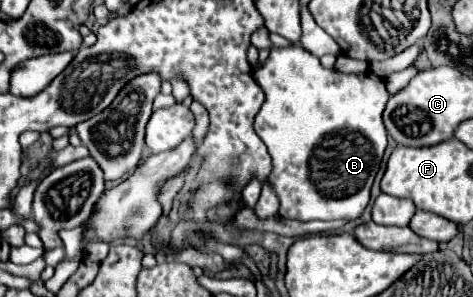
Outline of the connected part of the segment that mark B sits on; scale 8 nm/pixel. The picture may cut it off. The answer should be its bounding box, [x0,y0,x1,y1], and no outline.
[255,45,389,221]

